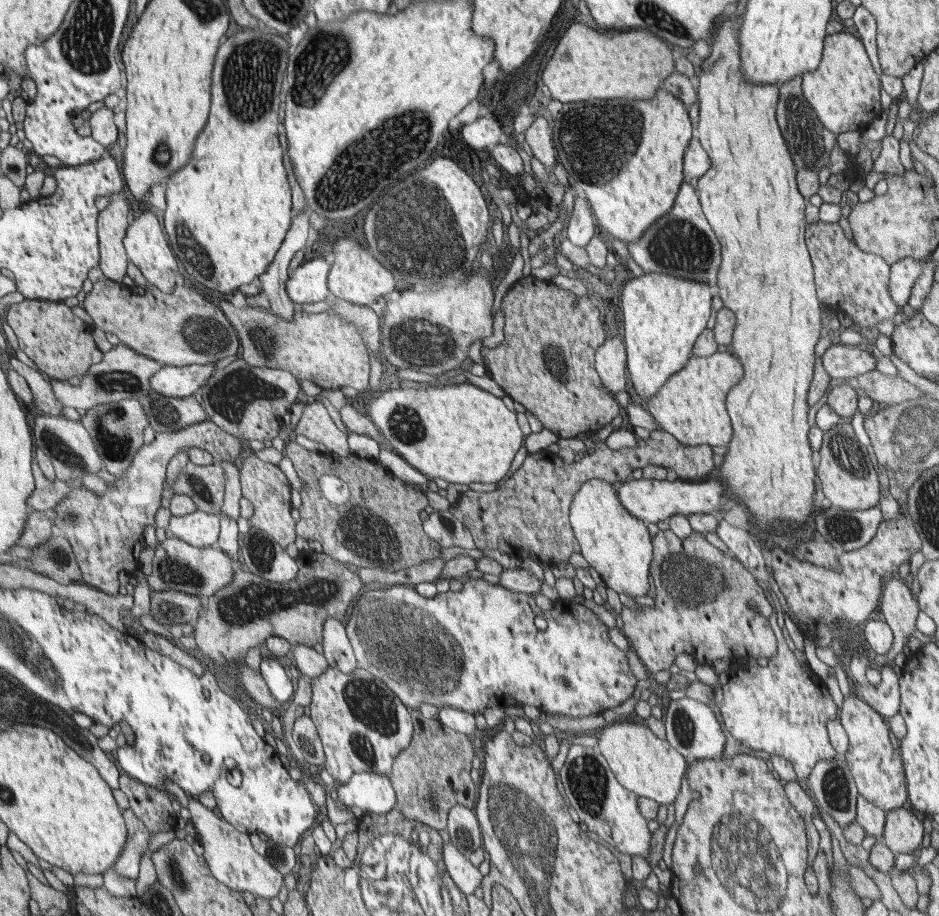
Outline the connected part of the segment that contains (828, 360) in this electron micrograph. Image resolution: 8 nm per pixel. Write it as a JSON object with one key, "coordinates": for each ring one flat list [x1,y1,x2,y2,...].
{"coordinates":[[831,345,822,357,826,373,834,380,854,382,855,378,876,368,874,350,865,346]]}

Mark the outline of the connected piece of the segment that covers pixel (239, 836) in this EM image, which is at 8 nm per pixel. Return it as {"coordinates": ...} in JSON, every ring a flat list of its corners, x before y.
{"coordinates":[[190,800,189,808,191,821,197,830,197,839,202,842,204,848,203,858,211,870,211,874,231,890,239,893,251,893,255,898,272,899,278,897,278,893,284,884,284,877,272,864,254,850,248,834,238,831,231,823,208,810,200,801]]}

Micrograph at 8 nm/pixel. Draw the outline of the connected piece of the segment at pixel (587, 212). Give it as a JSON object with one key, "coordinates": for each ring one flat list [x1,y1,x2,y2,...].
{"coordinates":[[582,194,576,196,572,215,568,221,568,228,566,228,568,240,576,246,585,247,594,236,595,226,592,213,589,200]]}

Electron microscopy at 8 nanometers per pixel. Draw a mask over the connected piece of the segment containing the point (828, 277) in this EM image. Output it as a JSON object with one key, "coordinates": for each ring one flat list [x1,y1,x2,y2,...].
{"coordinates":[[837,222,808,223,805,226,805,237,822,305,846,313,852,319,853,326,860,326,865,333,876,332,876,325,881,320,894,320,894,315,901,307,890,296,890,265,881,256,863,251,853,238,846,236]]}

